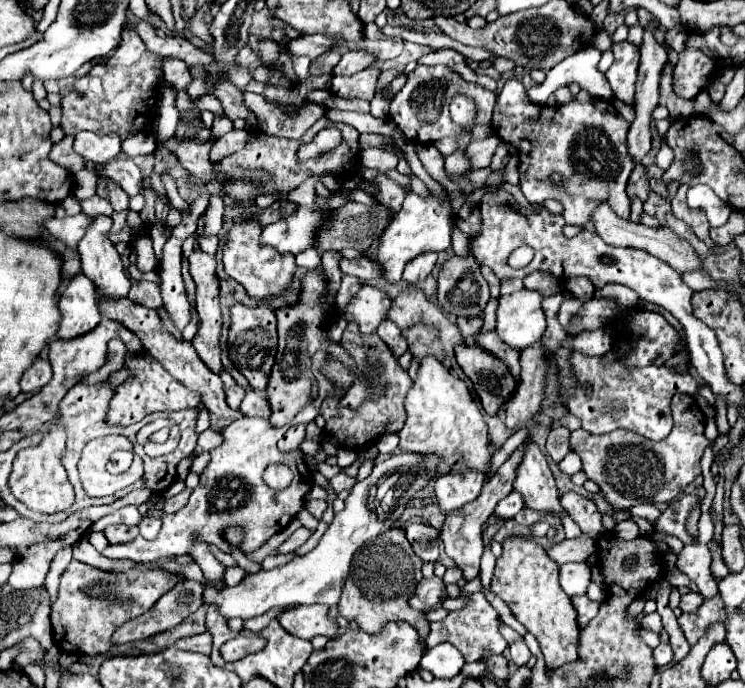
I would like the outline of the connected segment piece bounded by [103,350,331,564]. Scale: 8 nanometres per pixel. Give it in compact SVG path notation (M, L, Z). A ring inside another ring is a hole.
M317 350L311 356L311 372L313 372L315 382L319 386L319 394L289 424L285 424L281 428L271 428L271 426L267 426L267 420L263 420L263 418L233 420L227 428L221 430L223 444L211 450L211 462L201 472L199 486L191 492L187 506L175 514L163 514L161 510L149 512L153 516L159 516L163 522L157 538L145 540L143 536L137 536L135 540L127 542L127 544L107 546L103 550L103 556L107 556L107 558L131 558L137 564L161 560L167 556L187 554L187 546L191 546L191 538L195 538L195 536L203 538L205 542L217 546L221 552L229 554L231 546L225 540L225 530L229 526L243 528L243 540L239 546L245 552L253 552L261 544L265 544L275 532L285 528L305 508L305 496L313 488L313 472L307 468L305 454L301 450L281 452L277 448L277 442L287 432L287 428L291 428L299 422L313 422L315 416L319 414L319 406L321 406L323 398L331 392L331 384L327 380L323 380L319 370L317 370L321 360L327 354L329 354L327 350ZM269 464L287 464L293 470L295 478L287 490L271 490L263 482L263 470Z

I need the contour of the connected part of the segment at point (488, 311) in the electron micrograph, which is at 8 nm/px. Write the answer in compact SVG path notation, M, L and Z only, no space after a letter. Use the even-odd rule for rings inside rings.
M489 300L487 308L485 308L485 316L483 316L483 328L481 332L489 332L495 328L495 306L497 306L497 300Z

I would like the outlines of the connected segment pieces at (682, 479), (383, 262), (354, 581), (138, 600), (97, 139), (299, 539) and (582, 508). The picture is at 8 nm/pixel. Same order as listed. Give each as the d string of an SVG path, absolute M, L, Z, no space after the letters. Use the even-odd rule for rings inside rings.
M675 394L673 398L673 430L661 442L651 442L631 430L613 430L609 434L593 436L585 430L571 432L571 450L583 460L583 472L589 480L599 484L605 500L615 508L631 508L645 502L671 502L679 498L685 488L701 474L699 460L711 444L705 438L705 414L697 408L697 400L689 394Z
M409 192L399 214L391 220L387 230L381 236L381 242L377 246L377 252L373 254L371 250L361 252L365 258L377 262L381 266L381 274L389 284L397 284L401 280L403 268L409 260L417 258L419 254L425 252L441 252L447 246L451 246L451 224L449 224L449 212L453 210L449 204L449 198L445 196L447 204L439 204L437 198L431 194L429 198L419 198L417 194Z
M389 528L379 538L373 538L367 546L361 546L359 554L355 554L351 572L345 580L343 594L339 598L339 614L347 620L355 620L361 630L369 634L377 634L387 622L391 620L405 620L415 630L419 630L421 638L425 640L427 636L427 620L421 612L411 610L407 606L409 592L415 590L415 584L423 578L421 576L421 566L419 558L415 558L415 552L411 550L409 540L405 538L403 528Z
M71 560L61 574L57 600L53 602L51 626L53 640L59 648L71 654L107 654L113 648L111 636L129 618L145 614L171 586L177 582L175 574L165 570L139 570L133 568L127 574L101 572L83 562Z
M79 132L75 136L75 152L95 166L103 166L121 152L121 138L115 138L115 134L97 136L91 132Z
M299 528L295 530L281 546L279 546L279 552L277 554L287 554L287 552L295 552L307 538L311 536L311 532L307 528Z
M567 492L561 496L561 506L565 508L565 512L573 518L573 522L581 528L581 532L589 534L591 538L599 538L605 530L601 526L601 514L597 512L597 506L583 498L577 492Z

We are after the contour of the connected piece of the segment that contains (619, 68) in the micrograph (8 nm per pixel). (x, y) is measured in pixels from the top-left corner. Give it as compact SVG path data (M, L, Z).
M629 42L613 44L611 50L615 60L611 68L605 72L605 76L611 84L615 98L623 100L625 104L631 104L635 92L635 74L639 66L639 50Z

